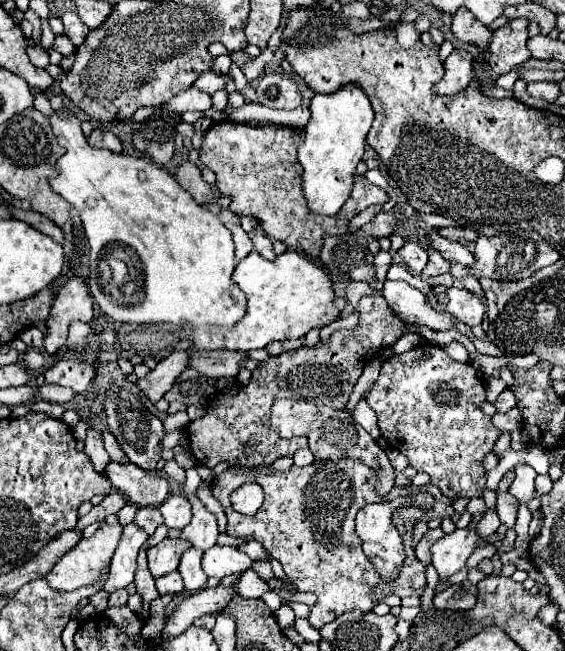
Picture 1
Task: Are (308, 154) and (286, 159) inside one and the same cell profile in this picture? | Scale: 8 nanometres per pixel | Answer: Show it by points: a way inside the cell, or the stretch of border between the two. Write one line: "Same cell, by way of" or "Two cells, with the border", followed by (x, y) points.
Two cells, with the border (304, 129), (304, 140), (298, 147), (298, 159), (299, 164), (302, 166), (303, 192), (305, 193), (309, 208), (312, 210)

